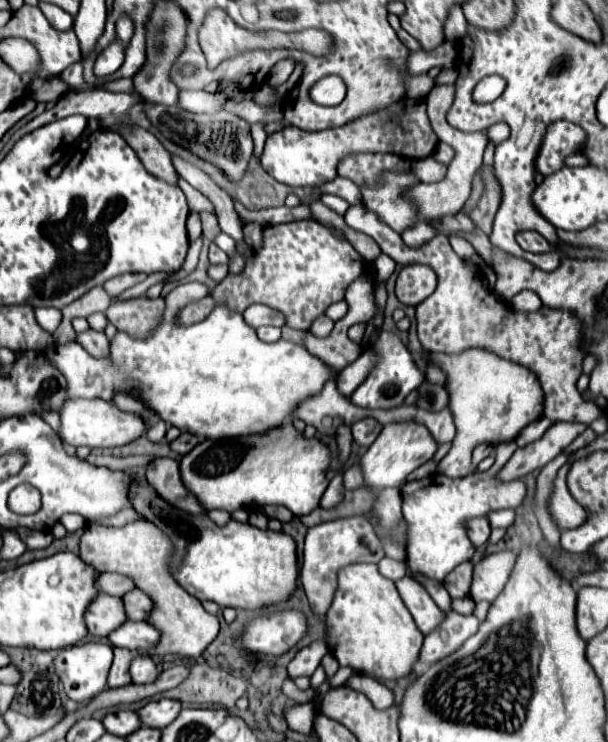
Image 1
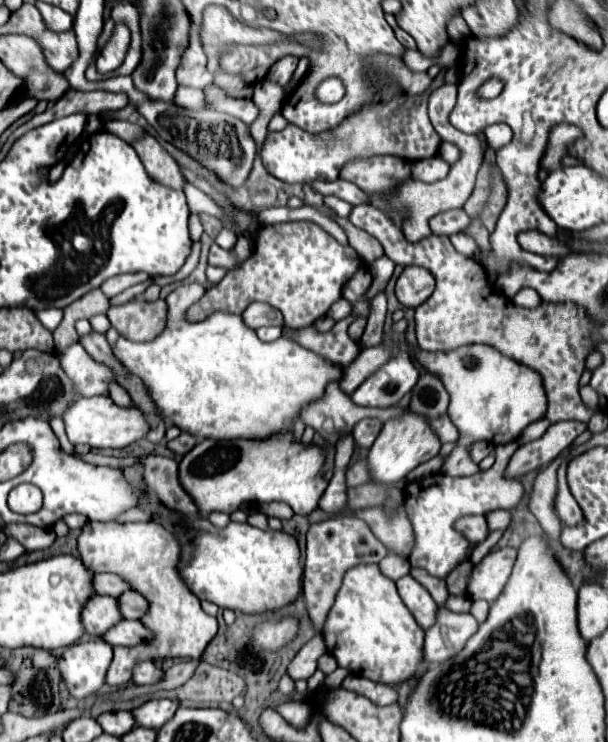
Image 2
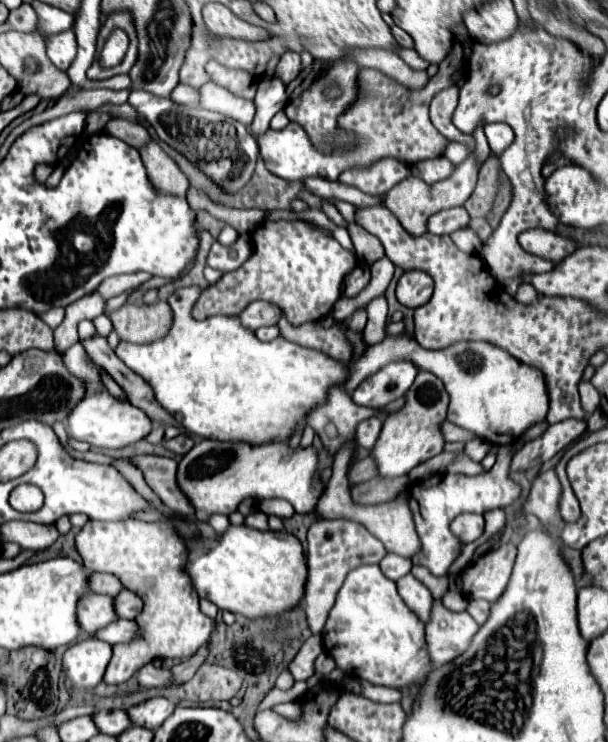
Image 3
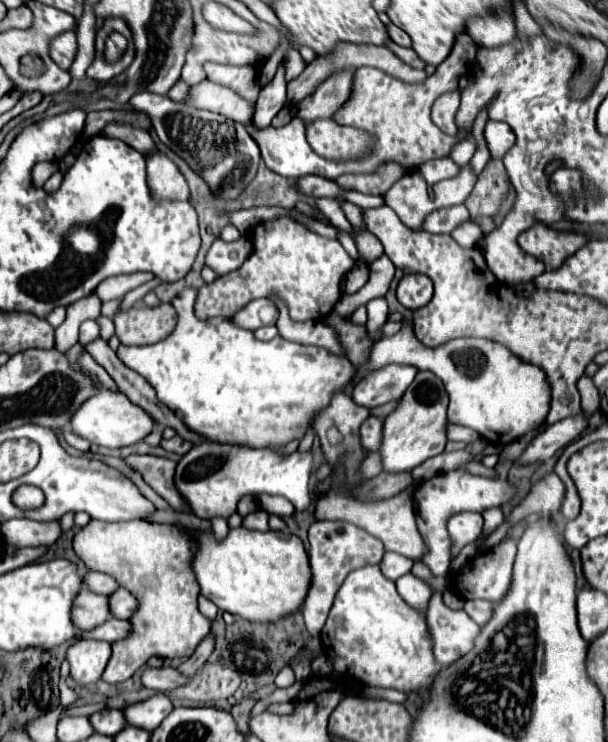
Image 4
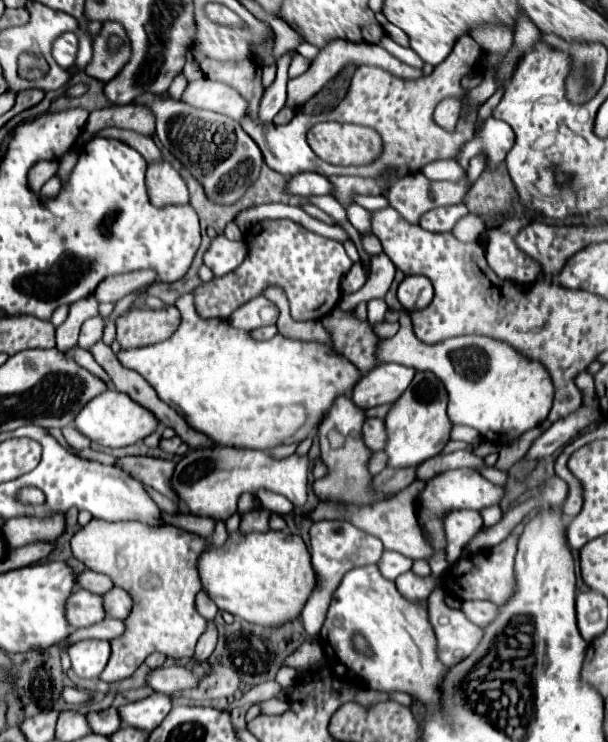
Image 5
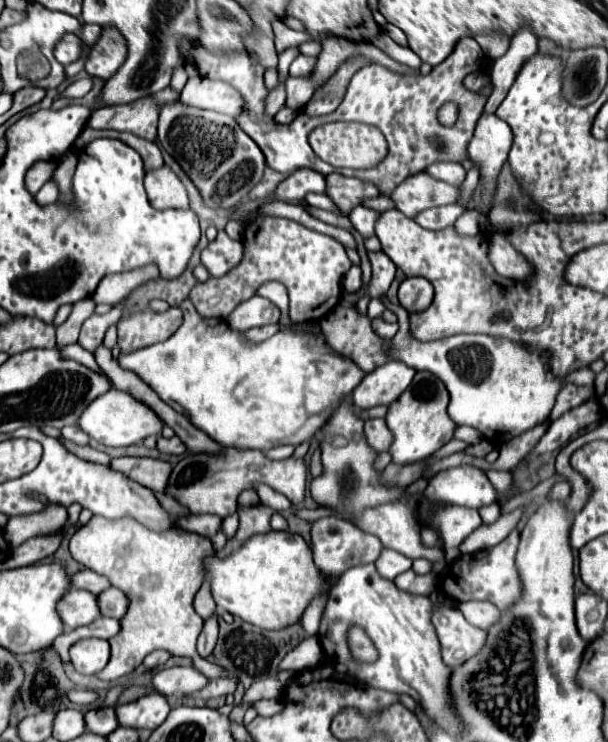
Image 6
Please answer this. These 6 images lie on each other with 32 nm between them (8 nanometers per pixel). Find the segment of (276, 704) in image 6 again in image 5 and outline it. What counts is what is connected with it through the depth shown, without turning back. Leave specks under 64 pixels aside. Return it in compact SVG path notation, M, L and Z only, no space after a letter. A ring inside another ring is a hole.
M280 700L262 702L262 712L266 712L266 714L284 714L286 710L288 710L286 702L280 702Z

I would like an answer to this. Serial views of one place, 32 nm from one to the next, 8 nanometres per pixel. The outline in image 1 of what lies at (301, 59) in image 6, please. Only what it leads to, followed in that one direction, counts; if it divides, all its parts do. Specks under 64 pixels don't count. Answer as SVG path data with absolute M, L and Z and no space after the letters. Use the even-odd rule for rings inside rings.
M282 60L282 64L276 64L272 68L272 72L268 74L268 84L270 86L278 86L278 84L284 84L288 80L288 76L292 74L294 70L294 64L292 60Z

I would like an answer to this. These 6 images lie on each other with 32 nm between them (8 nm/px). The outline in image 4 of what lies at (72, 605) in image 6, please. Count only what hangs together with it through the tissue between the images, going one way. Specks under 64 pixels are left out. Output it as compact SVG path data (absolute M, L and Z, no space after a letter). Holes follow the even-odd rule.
M90 590L80 592L76 596L76 608L72 608L72 620L80 630L94 630L96 626L108 622L112 618L108 596L94 594Z

